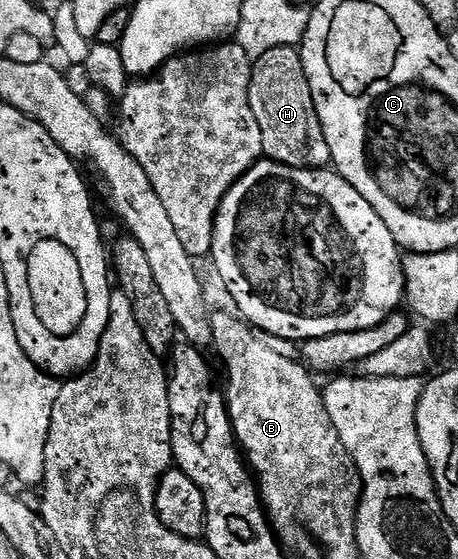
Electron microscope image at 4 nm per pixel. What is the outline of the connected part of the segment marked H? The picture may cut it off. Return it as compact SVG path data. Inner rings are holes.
M290 45L273 47L273 51L265 51L265 55L254 58L249 83L249 103L257 118L257 127L261 127L264 158L298 169L326 169L331 165L329 143L325 143L325 131L315 110L313 91L309 91L309 79L303 66L303 54L298 48Z

